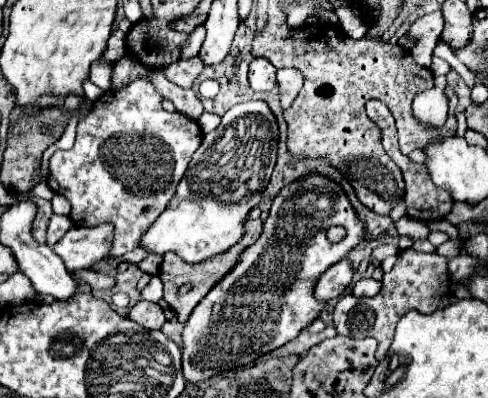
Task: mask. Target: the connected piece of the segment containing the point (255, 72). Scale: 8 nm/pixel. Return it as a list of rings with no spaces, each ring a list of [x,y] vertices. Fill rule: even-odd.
[[[254,58],[248,72],[250,88],[256,92],[268,92],[276,86],[276,68],[266,58]]]

